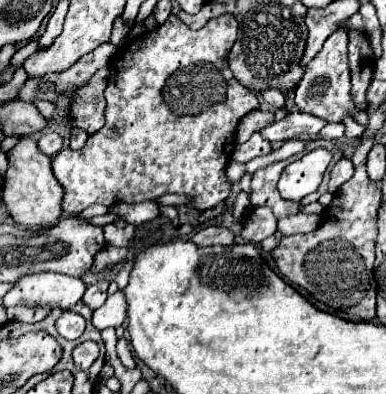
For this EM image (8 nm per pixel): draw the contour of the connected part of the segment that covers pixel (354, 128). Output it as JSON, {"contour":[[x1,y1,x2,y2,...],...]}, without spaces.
{"contour":[[344,117,342,123,344,123,344,127,346,127,346,135,352,137,352,139,354,139,354,137,360,137,360,135,364,133,364,125,356,123,352,117]]}

